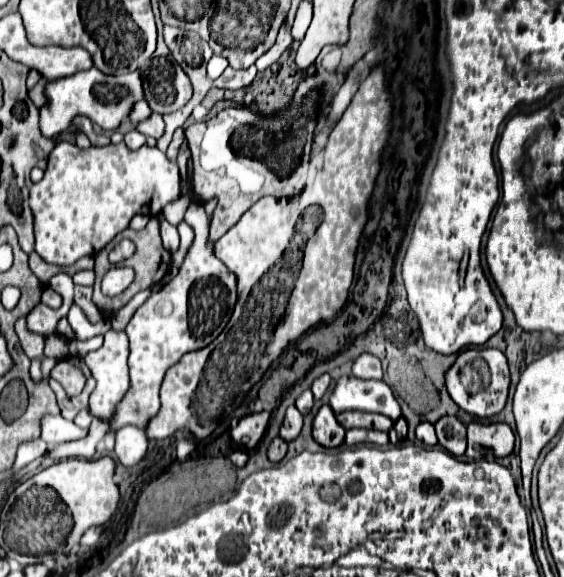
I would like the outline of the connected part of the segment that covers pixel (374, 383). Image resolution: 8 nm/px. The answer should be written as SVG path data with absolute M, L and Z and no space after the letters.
M342 376L328 400L330 408L340 414L346 410L378 412L392 420L400 418L400 404L390 386L382 380L362 380L356 376Z

